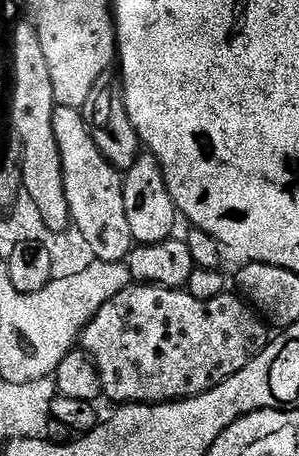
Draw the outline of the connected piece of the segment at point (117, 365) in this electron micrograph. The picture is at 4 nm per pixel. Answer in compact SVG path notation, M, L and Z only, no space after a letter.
M133 282L129 288L122 293L111 297L110 300L98 310L93 320L86 325L84 332L80 335L79 348L89 360L92 361L97 373L101 378L102 393L104 399L114 400L114 405L124 406L127 404L167 404L174 400L190 400L192 396L202 396L204 392L210 392L215 386L219 386L227 378L239 375L246 371L256 361L258 352L265 347L267 335L265 336L266 325L262 317L240 295L232 296L226 294L216 296L211 301L195 298L188 290L167 288L151 283Z

